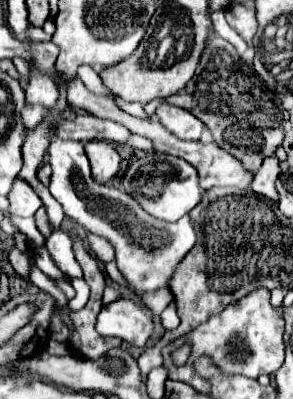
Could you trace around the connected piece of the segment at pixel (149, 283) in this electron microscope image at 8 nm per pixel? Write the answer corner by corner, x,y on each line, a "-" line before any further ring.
53,139
47,149
47,155
49,165
53,169
49,191
63,205
65,215
75,219
89,233
105,237
113,243
119,271
133,287
137,287
139,293
165,287
173,275
175,265
197,243
197,231
189,217
185,215
177,223
155,219
149,213
145,213
131,195
111,185
95,183
81,141

